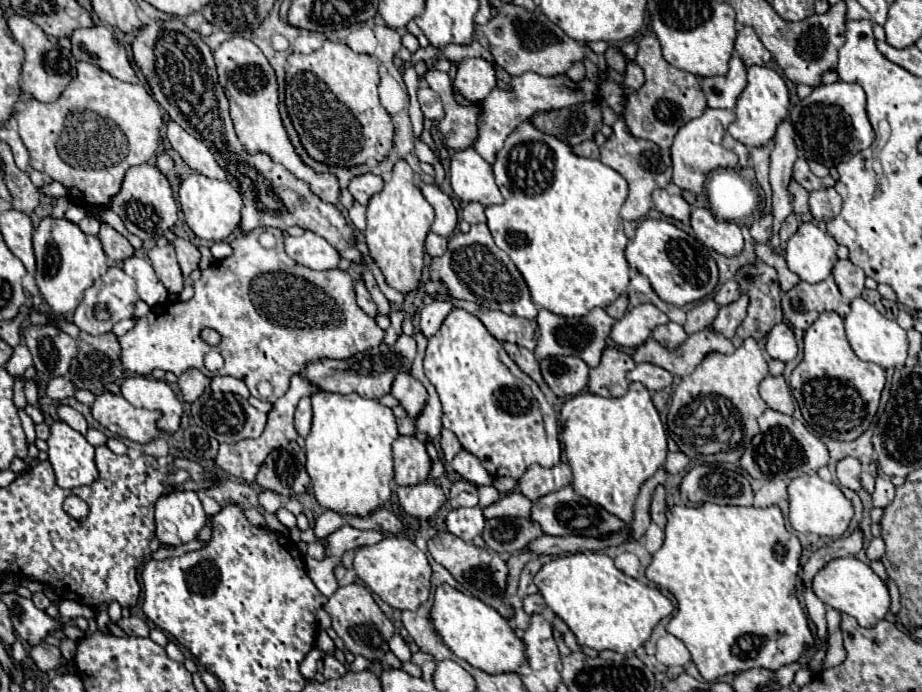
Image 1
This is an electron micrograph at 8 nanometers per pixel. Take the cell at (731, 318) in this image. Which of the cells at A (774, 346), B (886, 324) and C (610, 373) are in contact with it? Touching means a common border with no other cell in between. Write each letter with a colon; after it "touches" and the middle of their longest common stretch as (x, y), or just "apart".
A: apart
B: apart
C: apart

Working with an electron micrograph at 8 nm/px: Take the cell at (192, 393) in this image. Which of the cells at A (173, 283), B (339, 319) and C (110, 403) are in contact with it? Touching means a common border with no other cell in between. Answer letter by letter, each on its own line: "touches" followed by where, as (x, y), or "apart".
A: apart
B: touches (197, 369)
C: apart

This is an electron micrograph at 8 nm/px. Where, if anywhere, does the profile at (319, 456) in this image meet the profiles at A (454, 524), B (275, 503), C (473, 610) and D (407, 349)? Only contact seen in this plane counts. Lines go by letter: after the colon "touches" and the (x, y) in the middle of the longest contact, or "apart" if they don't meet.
A: apart
B: apart
C: apart
D: touches (350, 392)

